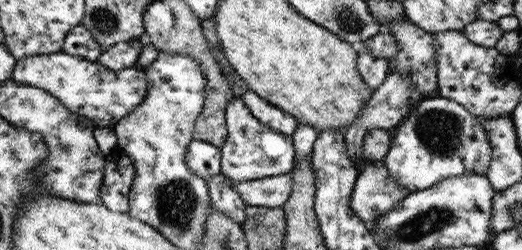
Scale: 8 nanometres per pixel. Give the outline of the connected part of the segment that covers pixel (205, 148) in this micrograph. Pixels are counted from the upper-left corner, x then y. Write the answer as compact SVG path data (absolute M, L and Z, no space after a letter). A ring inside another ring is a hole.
M192 140L188 145L187 164L203 180L223 172L223 150L213 143Z

